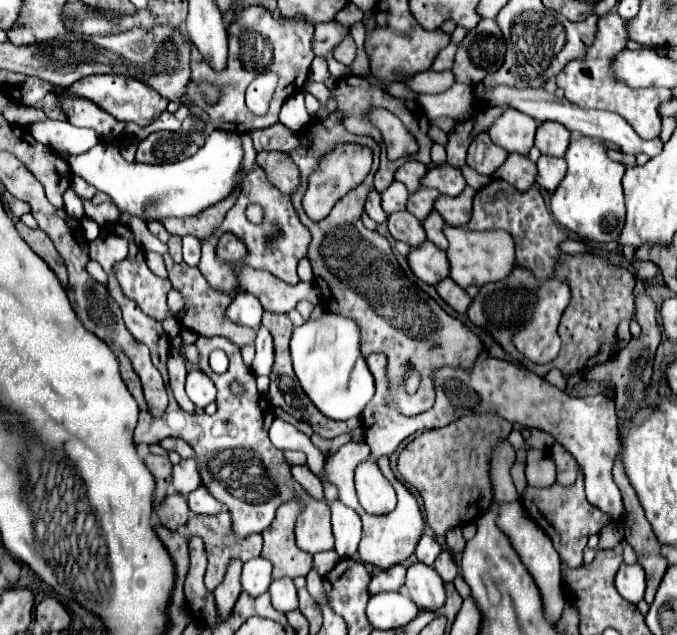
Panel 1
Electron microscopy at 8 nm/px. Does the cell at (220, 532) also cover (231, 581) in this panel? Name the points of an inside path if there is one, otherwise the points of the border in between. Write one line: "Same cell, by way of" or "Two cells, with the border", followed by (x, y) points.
Two cells, with the border (213, 592), (224, 580), (228, 563), (233, 558), (241, 559), (244, 562)

